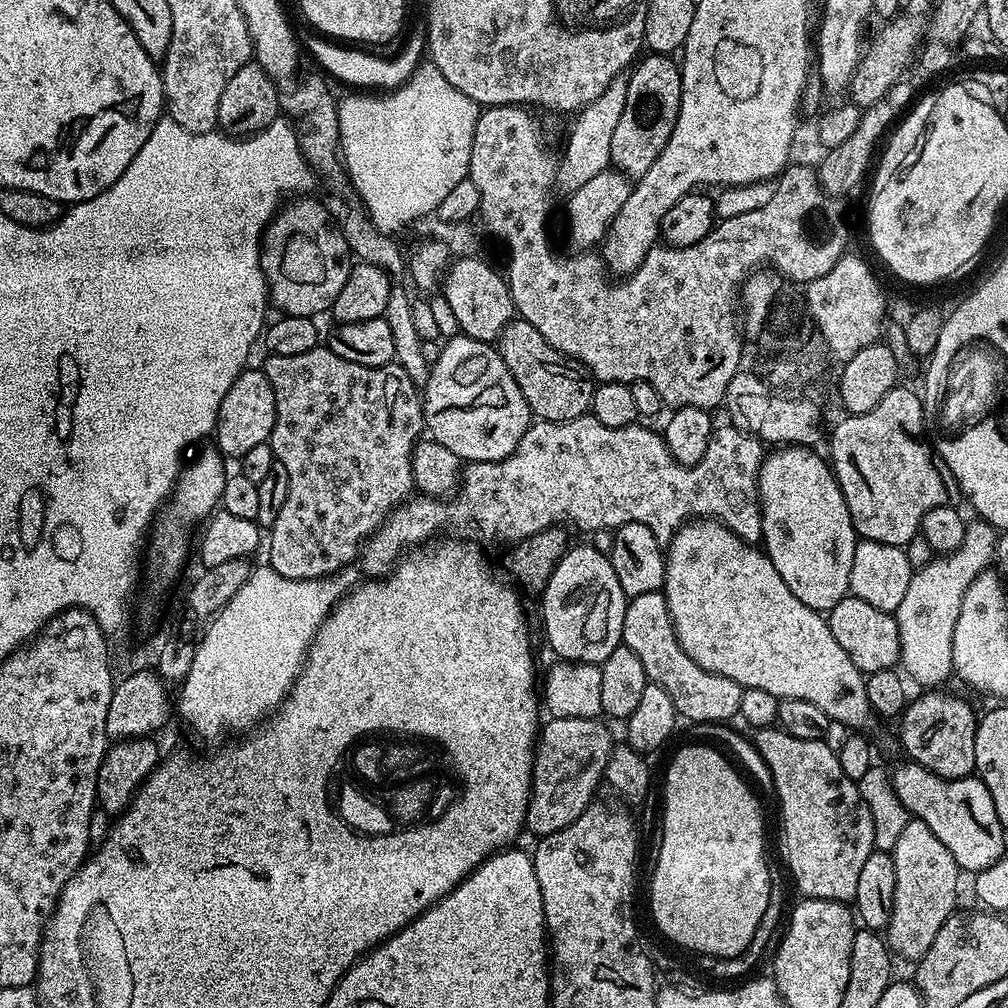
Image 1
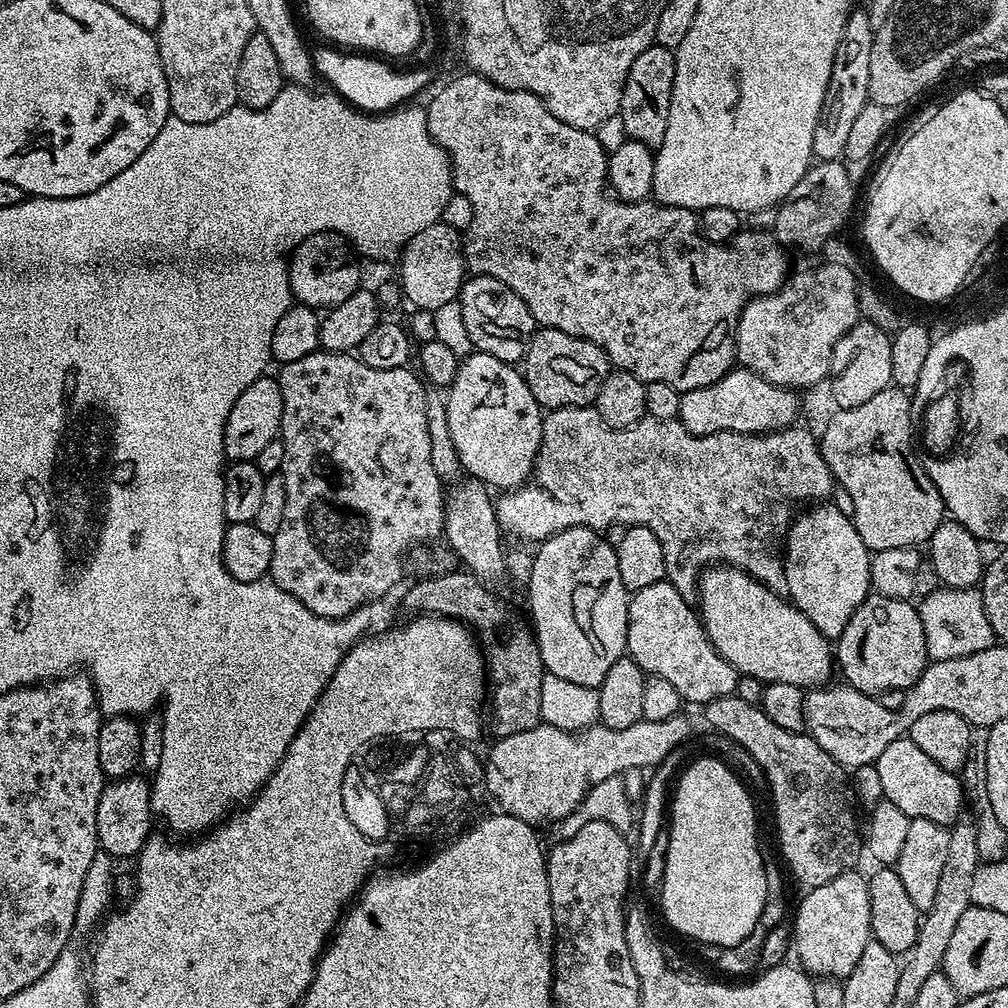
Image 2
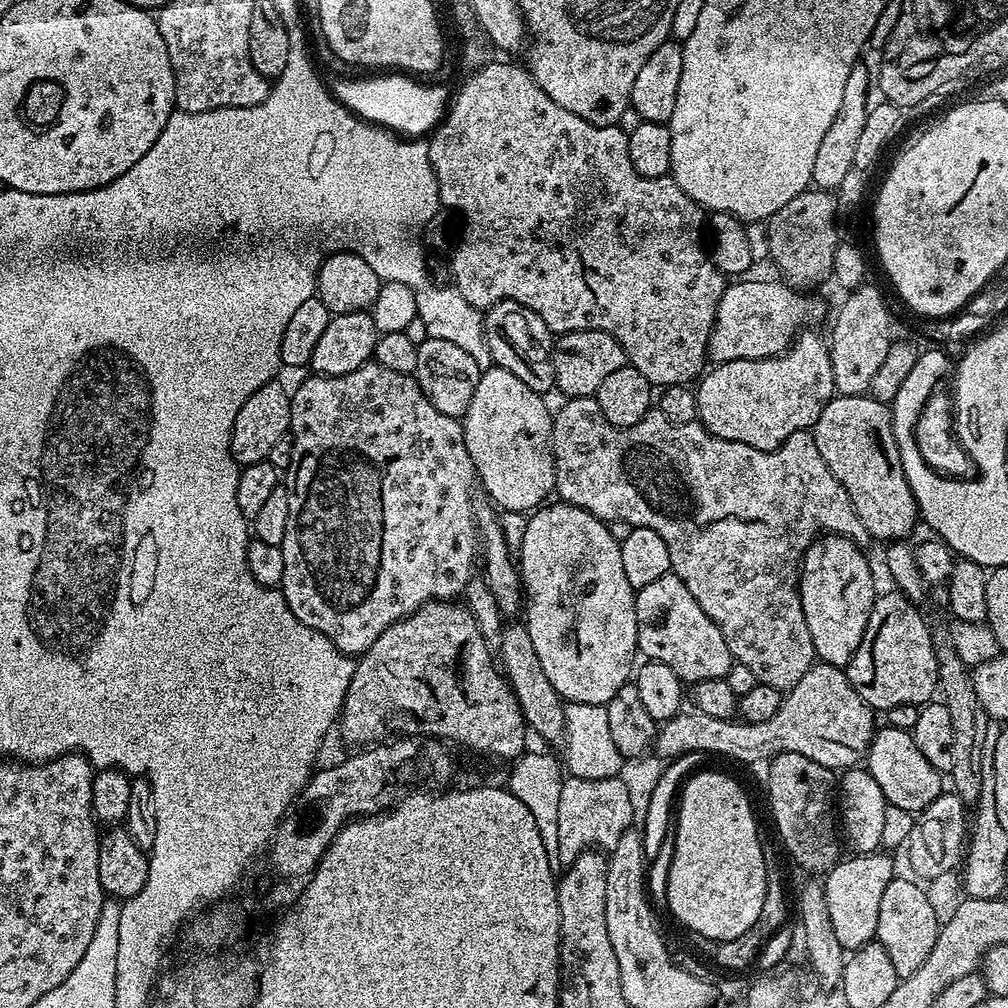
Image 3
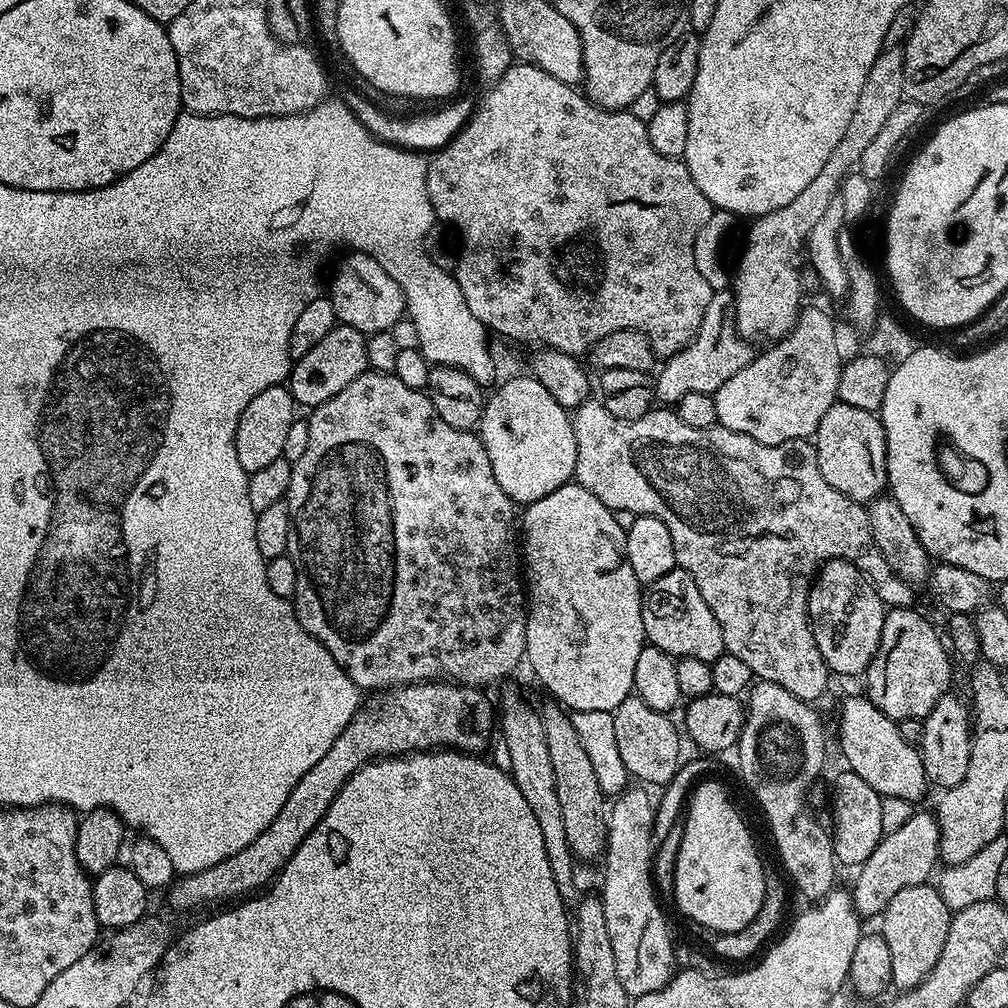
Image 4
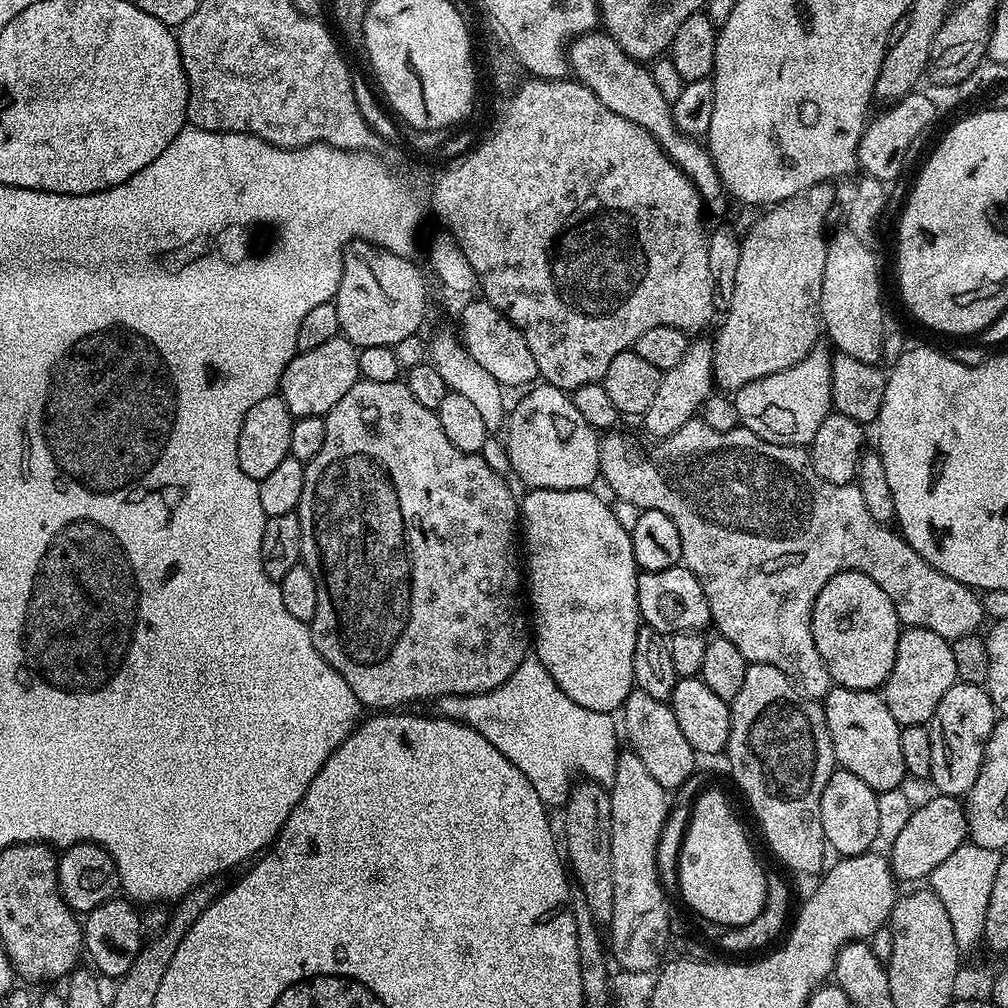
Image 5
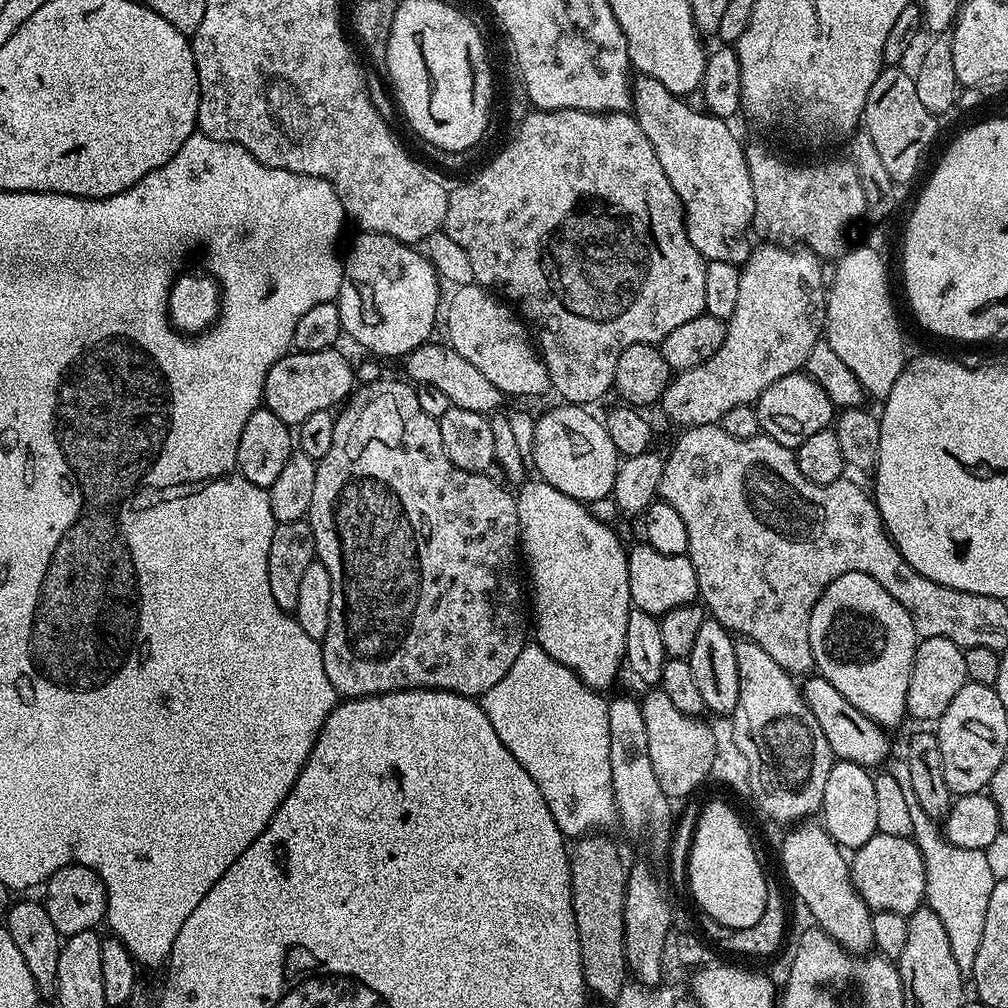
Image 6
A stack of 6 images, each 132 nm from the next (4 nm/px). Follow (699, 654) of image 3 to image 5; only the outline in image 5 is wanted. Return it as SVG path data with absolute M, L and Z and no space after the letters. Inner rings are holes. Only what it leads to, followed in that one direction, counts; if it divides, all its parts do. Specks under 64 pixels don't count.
M677 566L670 570L640 572L636 578L636 597L640 607L640 619L647 627L665 634L700 632L709 627L712 615L706 602L706 594L689 568Z

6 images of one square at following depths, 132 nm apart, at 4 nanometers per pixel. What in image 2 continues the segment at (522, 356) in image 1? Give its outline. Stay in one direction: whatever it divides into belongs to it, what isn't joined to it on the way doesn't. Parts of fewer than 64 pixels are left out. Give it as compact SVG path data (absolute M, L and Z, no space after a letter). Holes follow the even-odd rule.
M537 327L528 339L522 361L526 386L530 386L530 394L534 394L544 410L591 405L598 394L598 386L602 386L609 371L609 358L597 344L553 328Z

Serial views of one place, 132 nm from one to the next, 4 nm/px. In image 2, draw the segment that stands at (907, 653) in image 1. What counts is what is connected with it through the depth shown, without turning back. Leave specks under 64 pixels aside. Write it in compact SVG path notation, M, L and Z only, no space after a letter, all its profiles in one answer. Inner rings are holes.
M937 588L918 607L925 631L927 654L931 661L969 656L995 645L996 639L985 616L984 599L975 588Z

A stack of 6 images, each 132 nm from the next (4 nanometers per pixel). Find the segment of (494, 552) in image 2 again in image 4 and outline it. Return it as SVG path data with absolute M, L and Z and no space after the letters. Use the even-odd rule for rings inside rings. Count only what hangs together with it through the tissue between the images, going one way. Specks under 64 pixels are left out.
M548 702L542 708L547 749L550 750L551 767L554 770L554 790L558 792L559 805L562 806L563 825L572 853L581 861L603 857L608 847L608 814L606 797L602 786L598 786L598 774L590 763L590 754L574 730L571 715L559 703Z

